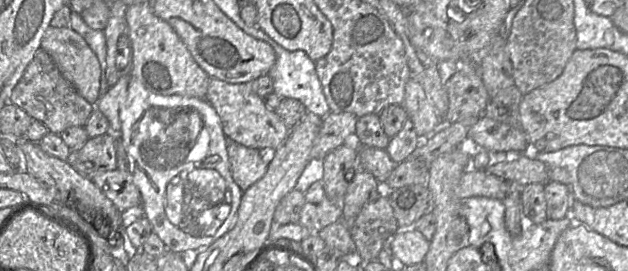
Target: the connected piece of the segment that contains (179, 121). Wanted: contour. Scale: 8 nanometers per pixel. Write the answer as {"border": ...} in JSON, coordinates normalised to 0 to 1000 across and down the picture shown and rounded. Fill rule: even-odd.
{"border":[[[207,277],[202,351],[191,399],[193,483],[183,494],[193,513],[207,601],[207,638],[225,720],[229,793],[239,815],[244,856],[260,889],[268,926],[298,941],[330,919],[368,845],[376,819],[387,705],[371,664],[361,565],[363,513],[341,399],[326,369],[287,351],[255,351],[237,336],[218,284]],[[309,620],[336,620],[358,664],[368,712],[368,749],[336,753],[336,742],[295,723],[295,675],[287,642]]]}

